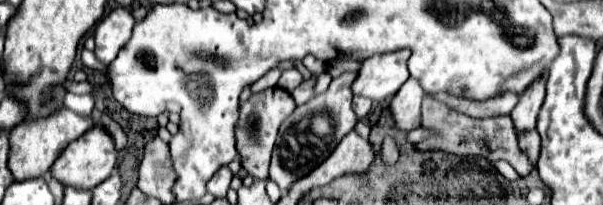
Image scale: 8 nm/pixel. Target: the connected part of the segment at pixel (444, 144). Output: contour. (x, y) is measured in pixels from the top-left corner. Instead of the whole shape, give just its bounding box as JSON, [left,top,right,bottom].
[416,95,534,177]

